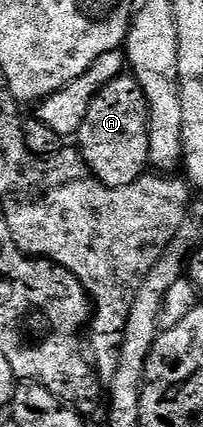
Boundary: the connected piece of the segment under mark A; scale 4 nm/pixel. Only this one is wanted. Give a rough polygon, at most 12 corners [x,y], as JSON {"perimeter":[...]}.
{"perimeter":[[132,74],[93,97],[75,137],[108,188],[149,162],[149,106]]}

